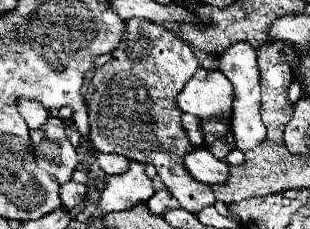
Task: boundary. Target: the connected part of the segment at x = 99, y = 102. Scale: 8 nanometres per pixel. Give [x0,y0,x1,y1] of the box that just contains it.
[88,18,216,212]

